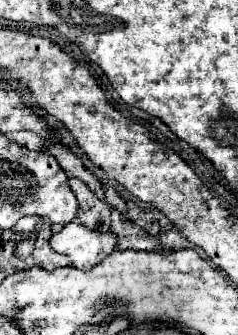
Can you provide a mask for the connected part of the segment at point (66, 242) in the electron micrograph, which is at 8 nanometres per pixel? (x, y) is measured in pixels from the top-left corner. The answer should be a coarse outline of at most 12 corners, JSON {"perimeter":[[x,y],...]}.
{"perimeter":[[70,222],[50,236],[52,250],[80,270],[114,250],[112,232]]}

